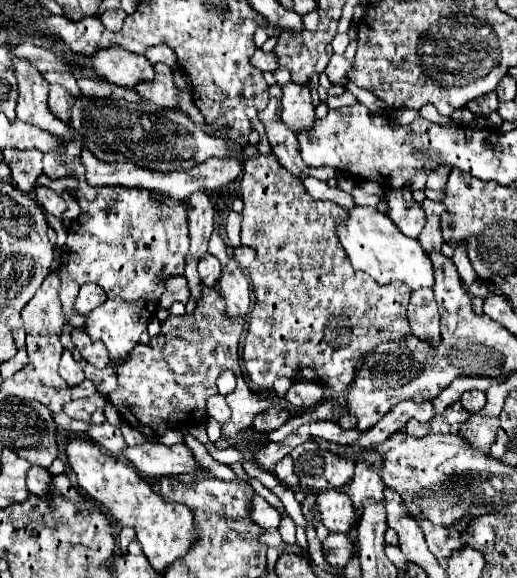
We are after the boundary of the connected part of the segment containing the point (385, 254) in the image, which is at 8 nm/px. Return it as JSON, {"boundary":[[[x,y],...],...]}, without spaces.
{"boundary":[[[370,206],[348,208],[346,222],[336,224],[336,234],[350,258],[350,264],[356,270],[362,270],[368,276],[372,276],[378,284],[400,280],[408,284],[412,290],[434,286],[434,270],[428,254],[422,250],[418,240],[404,236],[388,218],[388,214],[382,214]]]}

